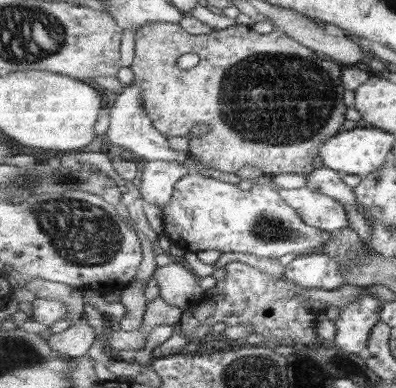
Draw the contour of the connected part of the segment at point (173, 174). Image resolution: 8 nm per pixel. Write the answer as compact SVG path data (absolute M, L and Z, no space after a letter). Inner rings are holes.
M147 162L139 188L142 198L164 209L172 201L176 184L190 173L191 169L182 162Z

